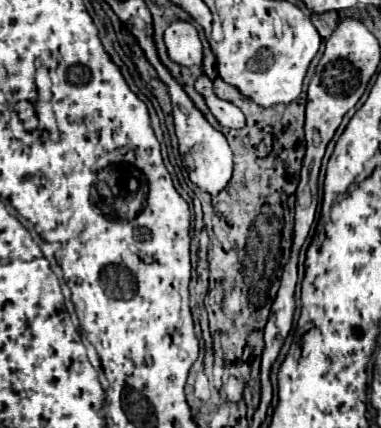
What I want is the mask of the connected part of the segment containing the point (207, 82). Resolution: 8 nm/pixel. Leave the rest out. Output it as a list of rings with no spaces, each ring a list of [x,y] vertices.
[[[200,76],[200,78],[196,80],[194,88],[196,88],[196,92],[198,92],[198,94],[202,94],[202,96],[204,96],[204,100],[216,98],[216,94],[212,92],[212,80],[210,80],[210,78],[206,78],[206,76]]]

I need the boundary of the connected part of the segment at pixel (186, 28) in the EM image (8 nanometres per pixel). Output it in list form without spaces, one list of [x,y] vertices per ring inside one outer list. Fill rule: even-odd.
[[[180,20],[172,22],[164,32],[164,44],[172,62],[180,66],[200,66],[202,44],[192,24]]]

